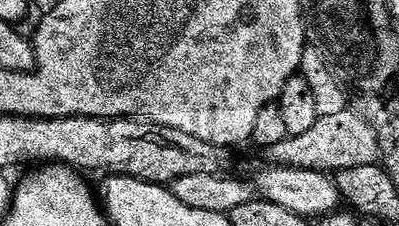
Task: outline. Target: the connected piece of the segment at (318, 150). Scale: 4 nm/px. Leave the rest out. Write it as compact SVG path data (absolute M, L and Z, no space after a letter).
M351 107L338 111L338 115L320 115L318 123L314 123L314 127L310 127L303 135L288 136L282 139L282 143L274 143L274 147L263 150L262 157L269 165L298 167L332 175L350 167L379 165L382 161L374 127L370 127L362 114Z

